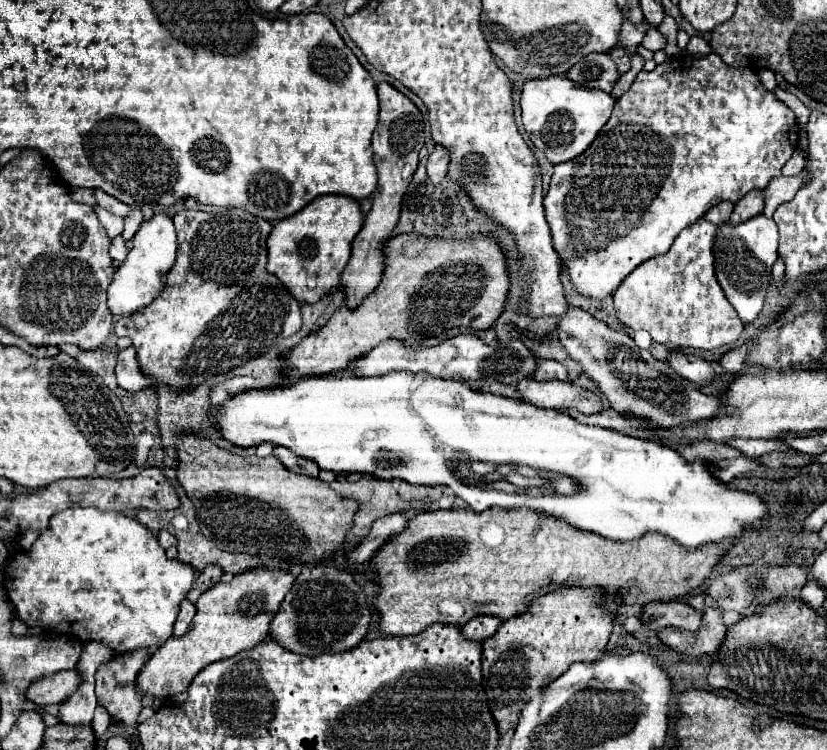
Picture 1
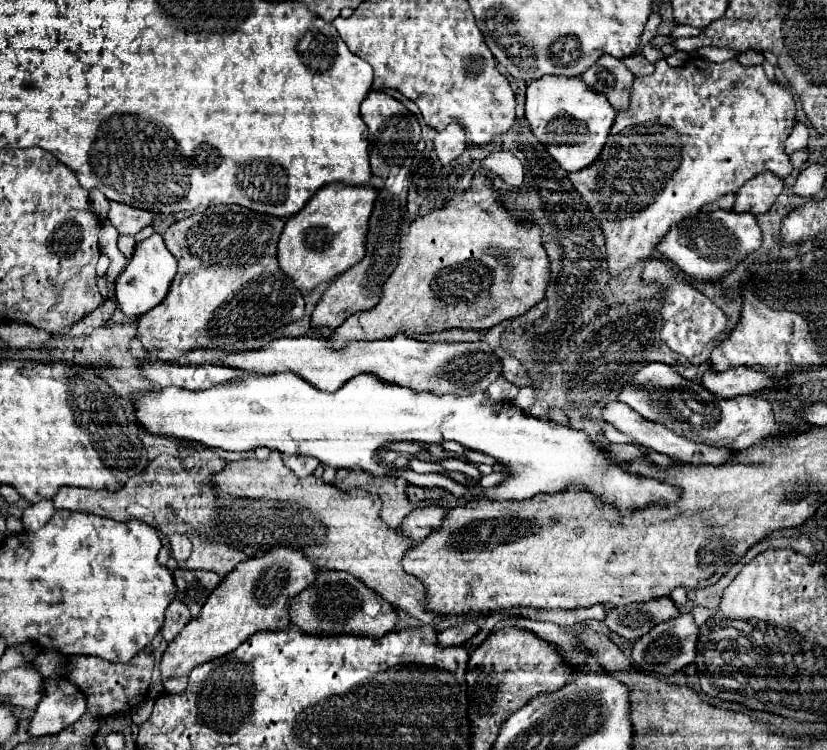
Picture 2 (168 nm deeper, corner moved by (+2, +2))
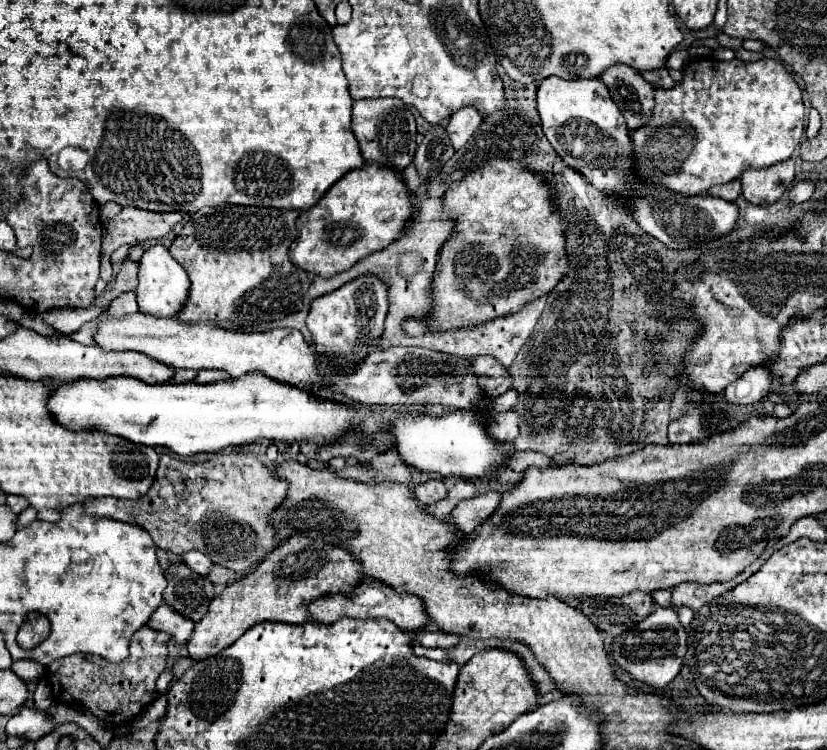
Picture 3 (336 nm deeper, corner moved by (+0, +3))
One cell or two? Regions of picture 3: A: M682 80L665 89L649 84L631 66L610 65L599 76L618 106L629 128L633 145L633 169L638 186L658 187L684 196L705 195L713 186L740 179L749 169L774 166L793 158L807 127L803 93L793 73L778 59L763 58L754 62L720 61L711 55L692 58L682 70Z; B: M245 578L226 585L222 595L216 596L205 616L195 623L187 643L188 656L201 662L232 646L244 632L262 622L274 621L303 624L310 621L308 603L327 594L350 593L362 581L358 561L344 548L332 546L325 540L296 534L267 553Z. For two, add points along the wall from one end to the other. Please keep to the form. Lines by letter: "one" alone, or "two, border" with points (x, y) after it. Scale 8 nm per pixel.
A: two, border (655, 86), (653, 88), (653, 107), (649, 118), (639, 127), (629, 129)
B: one

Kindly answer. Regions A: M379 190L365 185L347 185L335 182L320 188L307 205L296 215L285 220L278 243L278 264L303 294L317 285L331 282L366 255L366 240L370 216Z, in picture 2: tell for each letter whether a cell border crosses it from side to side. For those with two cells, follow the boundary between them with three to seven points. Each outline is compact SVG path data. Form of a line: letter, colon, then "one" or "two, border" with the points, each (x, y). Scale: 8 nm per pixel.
A: one

